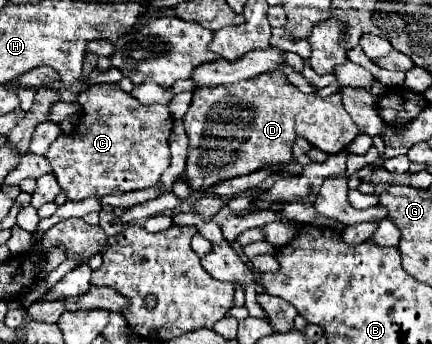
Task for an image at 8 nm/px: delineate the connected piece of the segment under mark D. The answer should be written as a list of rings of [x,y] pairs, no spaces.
[[[280,70],[263,72],[239,84],[201,88],[193,94],[193,104],[183,124],[189,138],[185,178],[193,192],[251,174],[263,166],[289,162],[291,146],[297,138],[305,138],[325,154],[337,154],[359,134],[341,104],[339,92],[327,96],[327,100],[317,94],[303,94]]]

